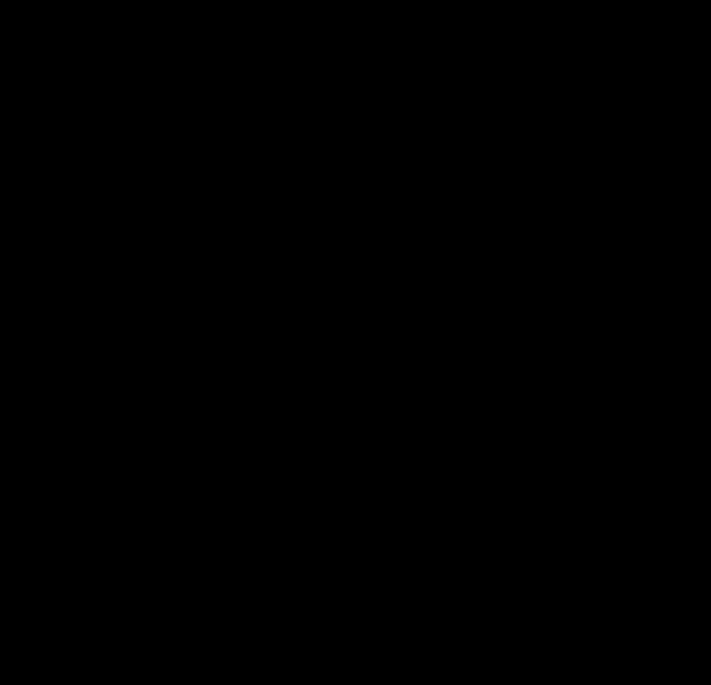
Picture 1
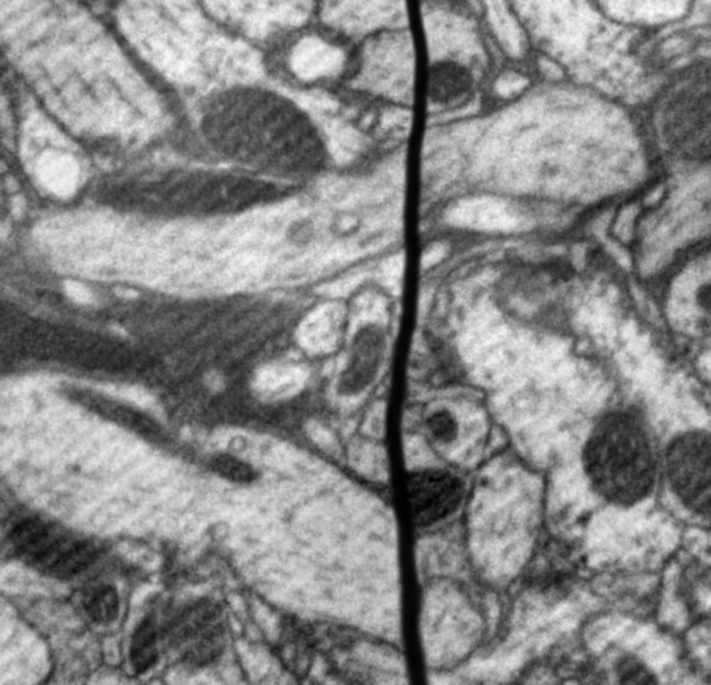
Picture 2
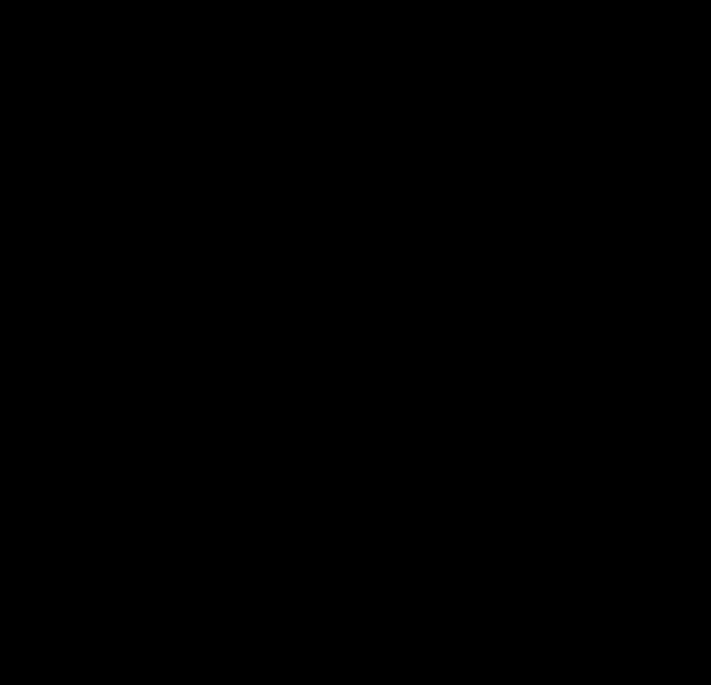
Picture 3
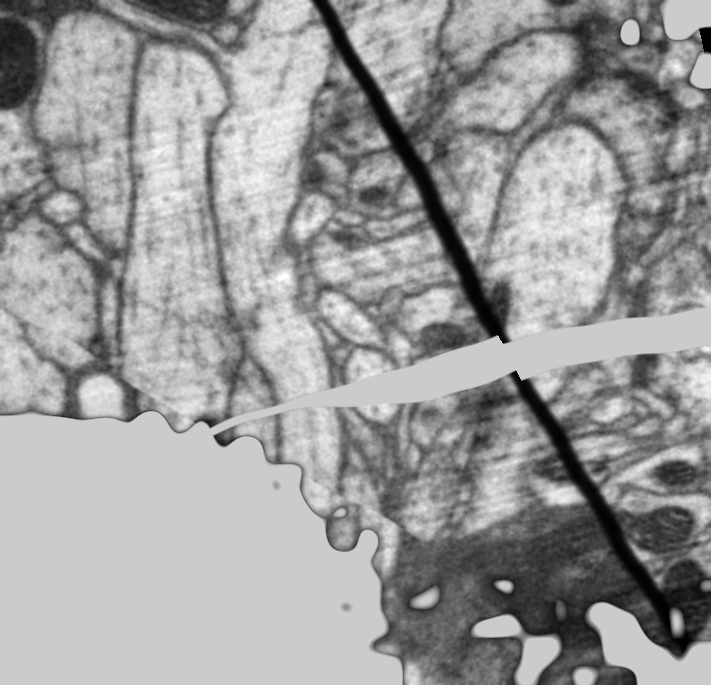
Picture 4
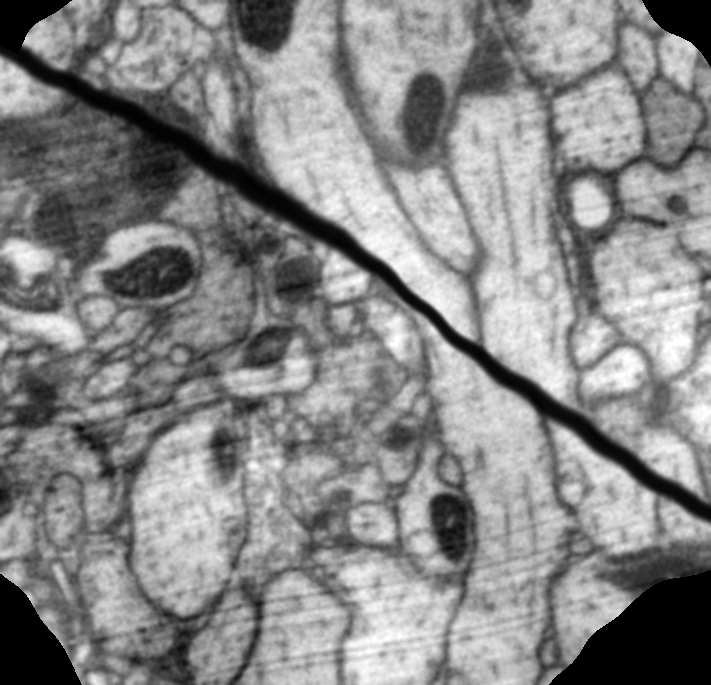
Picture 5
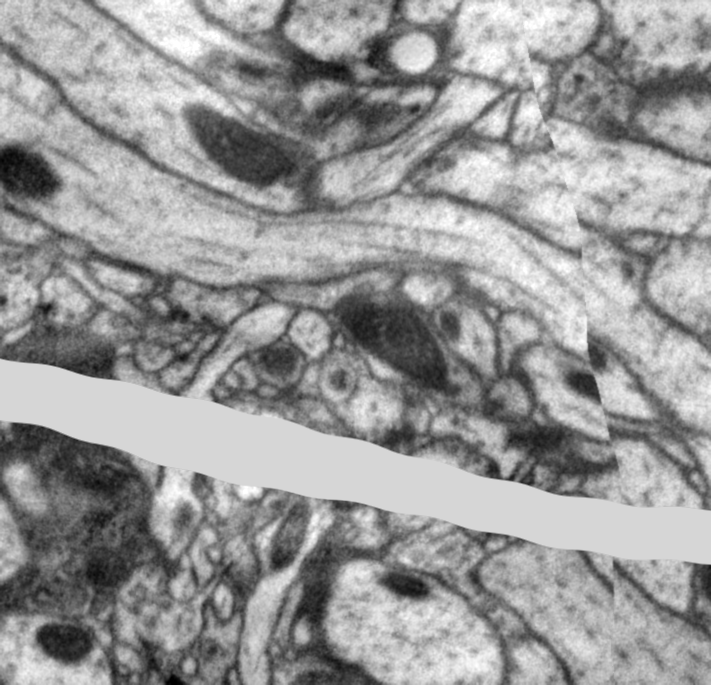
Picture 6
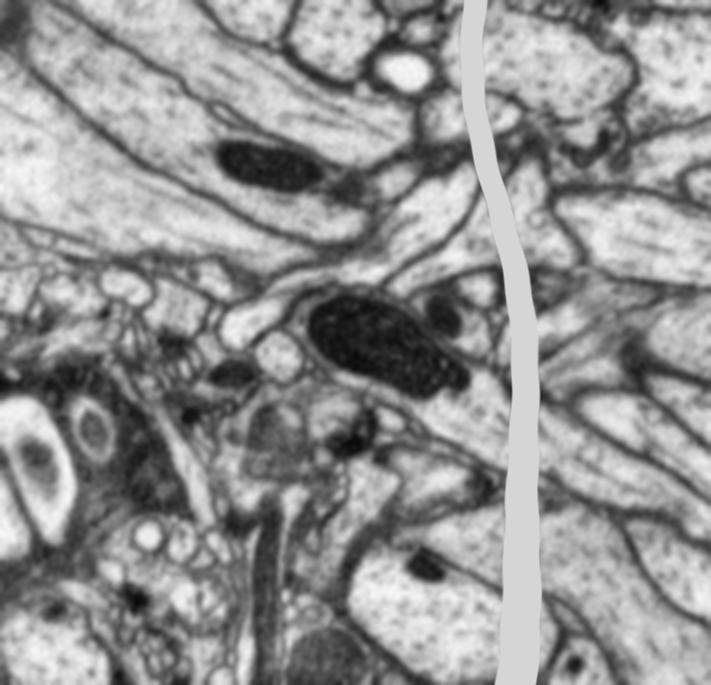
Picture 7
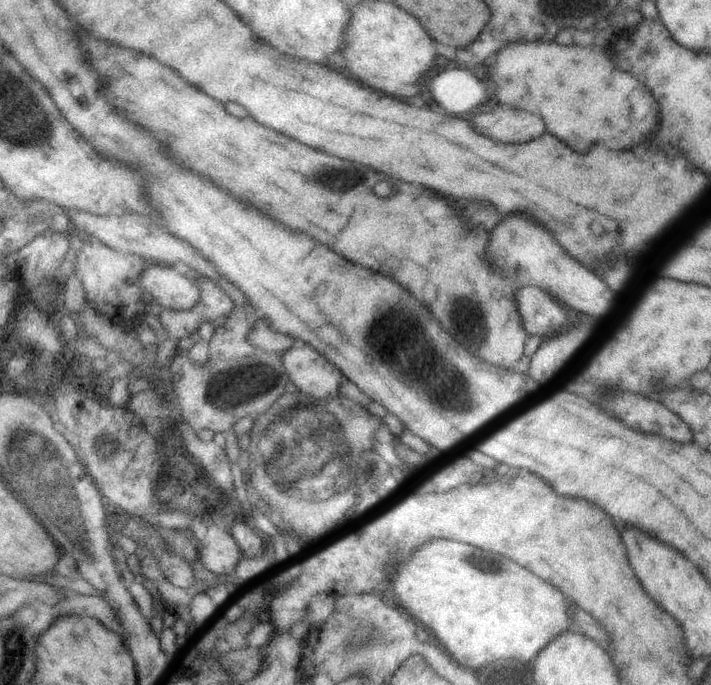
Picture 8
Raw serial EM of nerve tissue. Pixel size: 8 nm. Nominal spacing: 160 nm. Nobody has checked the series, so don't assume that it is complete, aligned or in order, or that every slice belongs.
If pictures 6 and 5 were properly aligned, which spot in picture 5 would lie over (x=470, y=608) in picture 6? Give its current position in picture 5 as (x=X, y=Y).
(x=235, y=569)

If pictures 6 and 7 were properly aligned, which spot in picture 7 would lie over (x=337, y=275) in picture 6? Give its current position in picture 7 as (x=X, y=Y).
(x=314, y=288)

